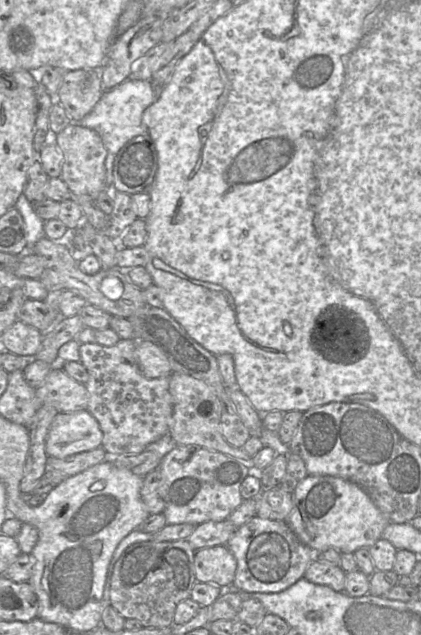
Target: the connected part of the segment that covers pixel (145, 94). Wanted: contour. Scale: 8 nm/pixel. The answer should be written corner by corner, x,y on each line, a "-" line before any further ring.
127,79
114,88
104,91
103,95
94,106
92,111
87,114
82,120
80,120
79,122
71,122
79,123
83,127
95,130
100,135
107,150
107,157
105,159
106,189
113,190
113,165
116,155
118,154
120,149
136,136
148,134
148,128
142,122
142,115
145,109
156,100
157,89
153,86
151,81

